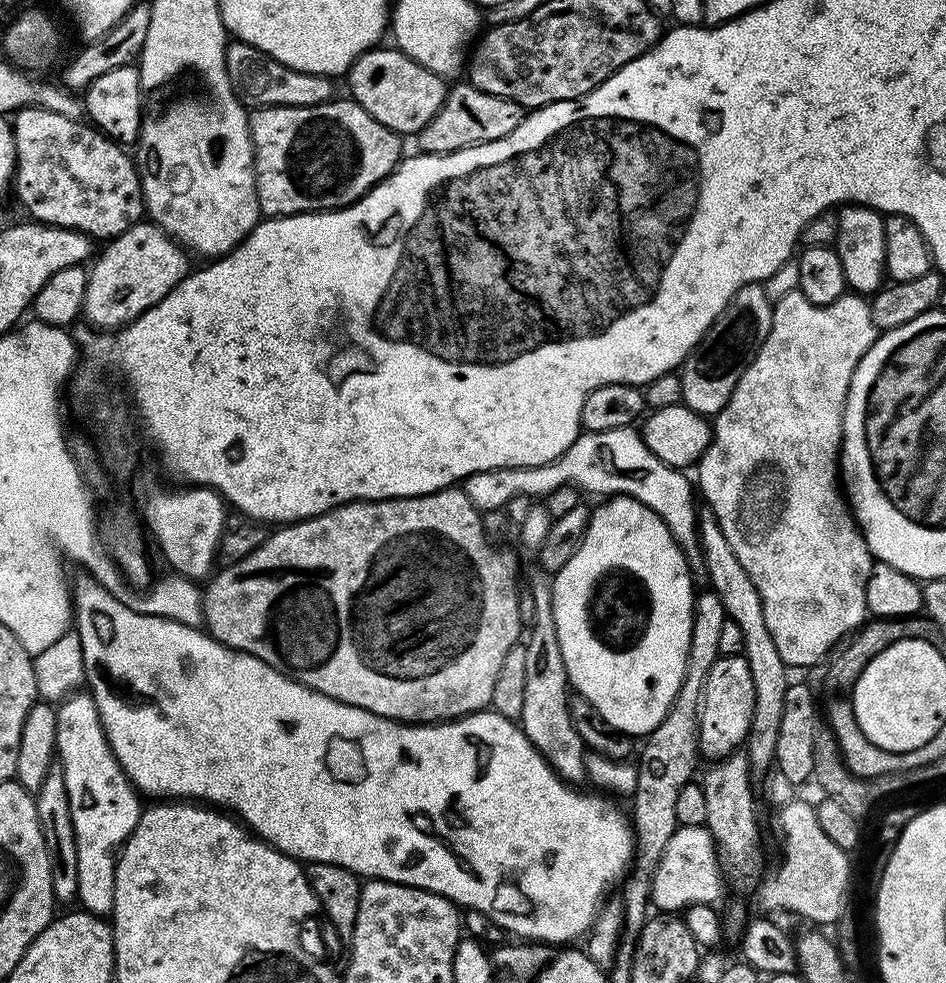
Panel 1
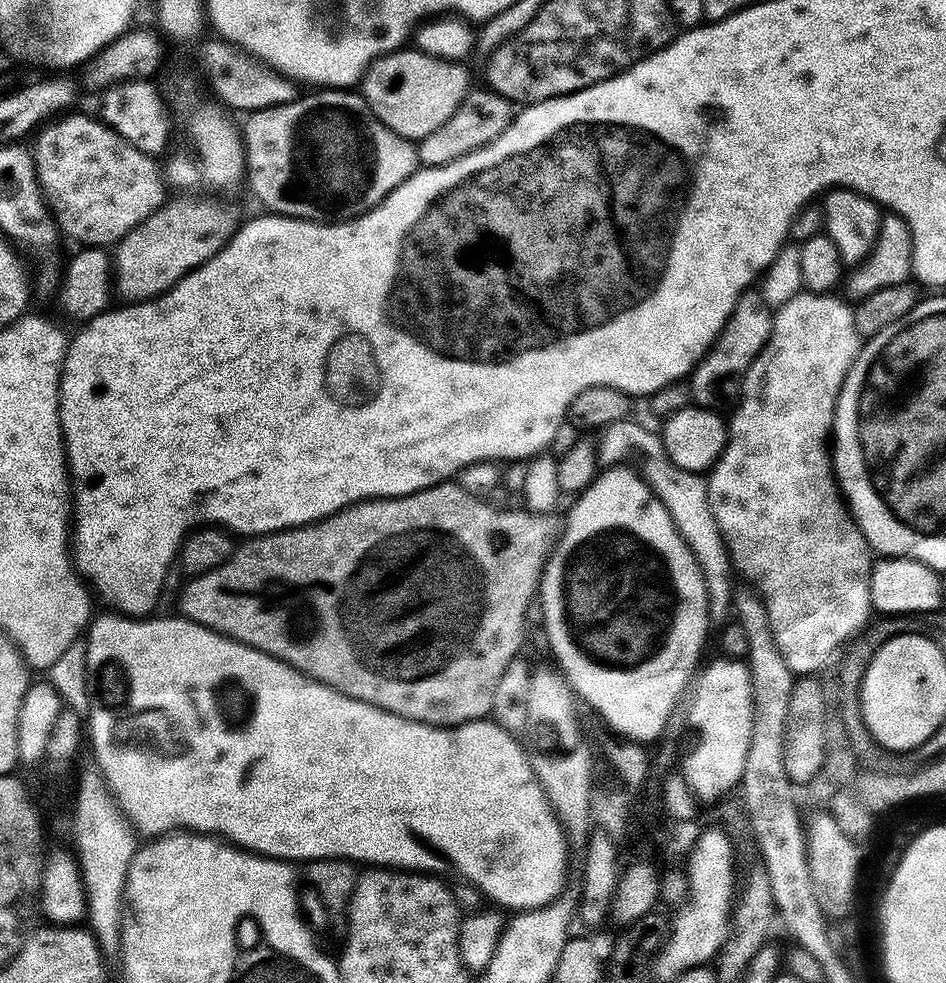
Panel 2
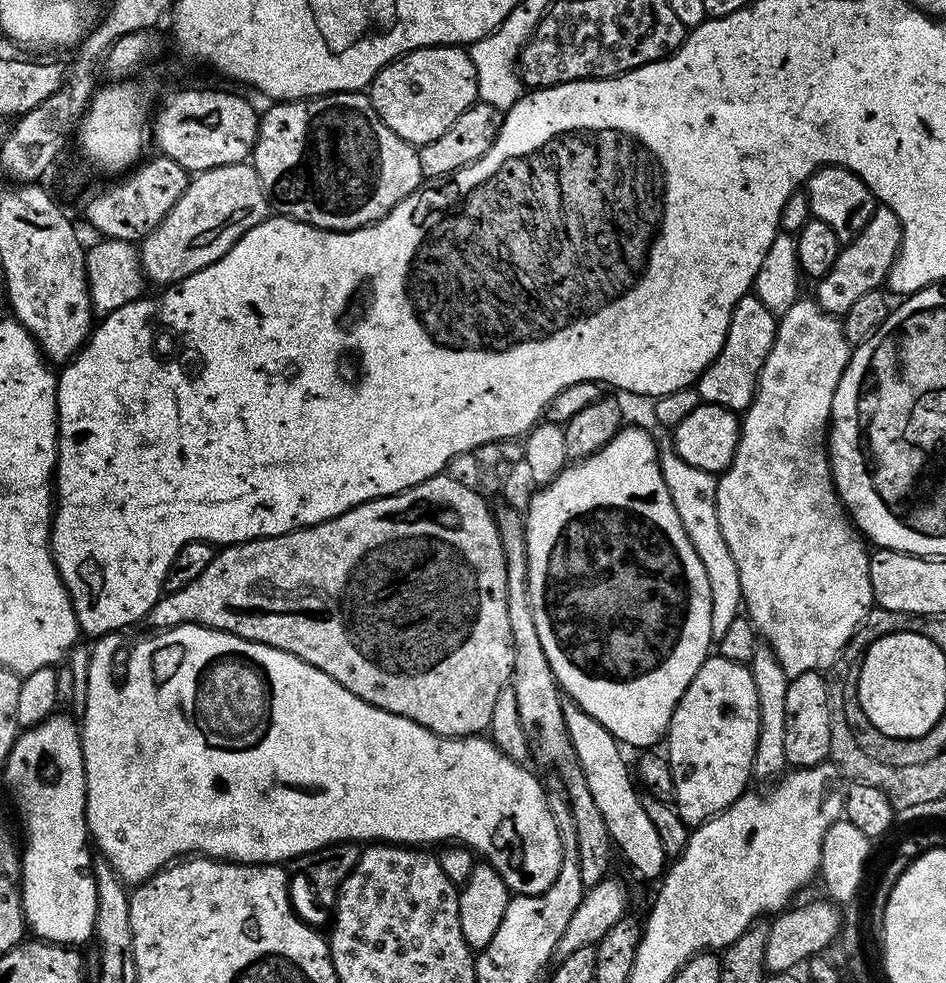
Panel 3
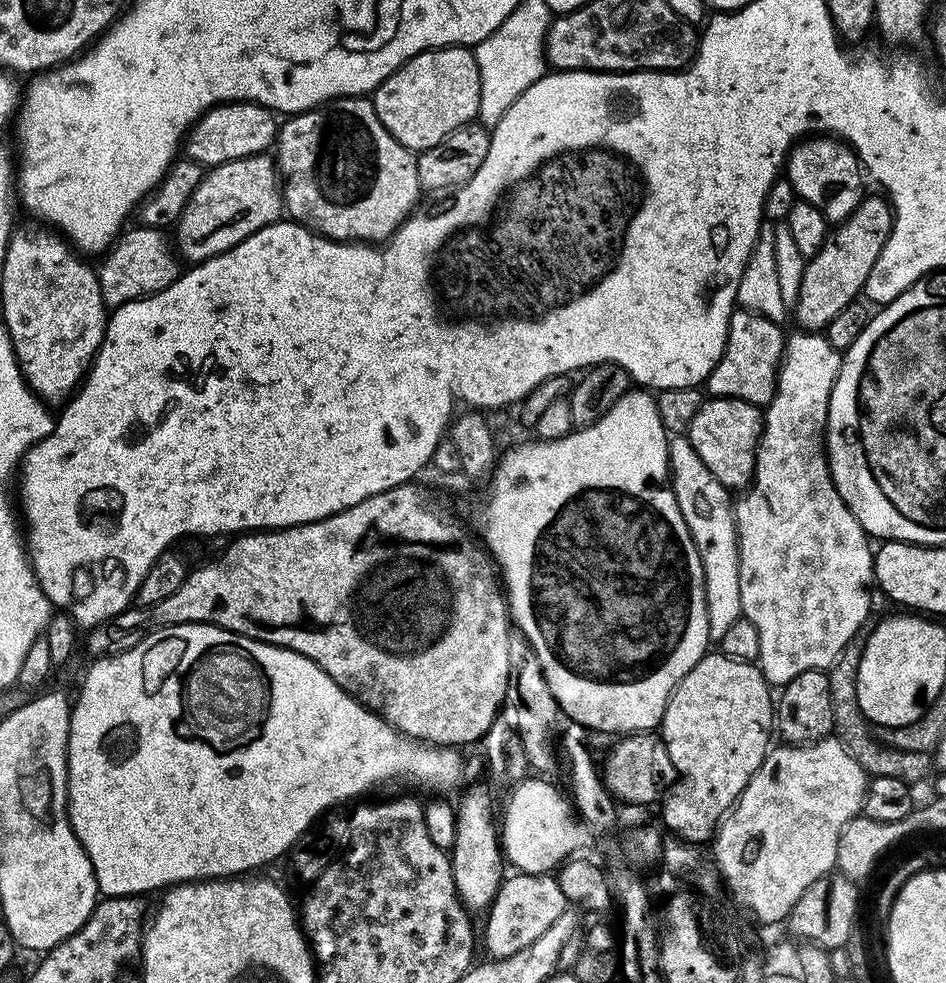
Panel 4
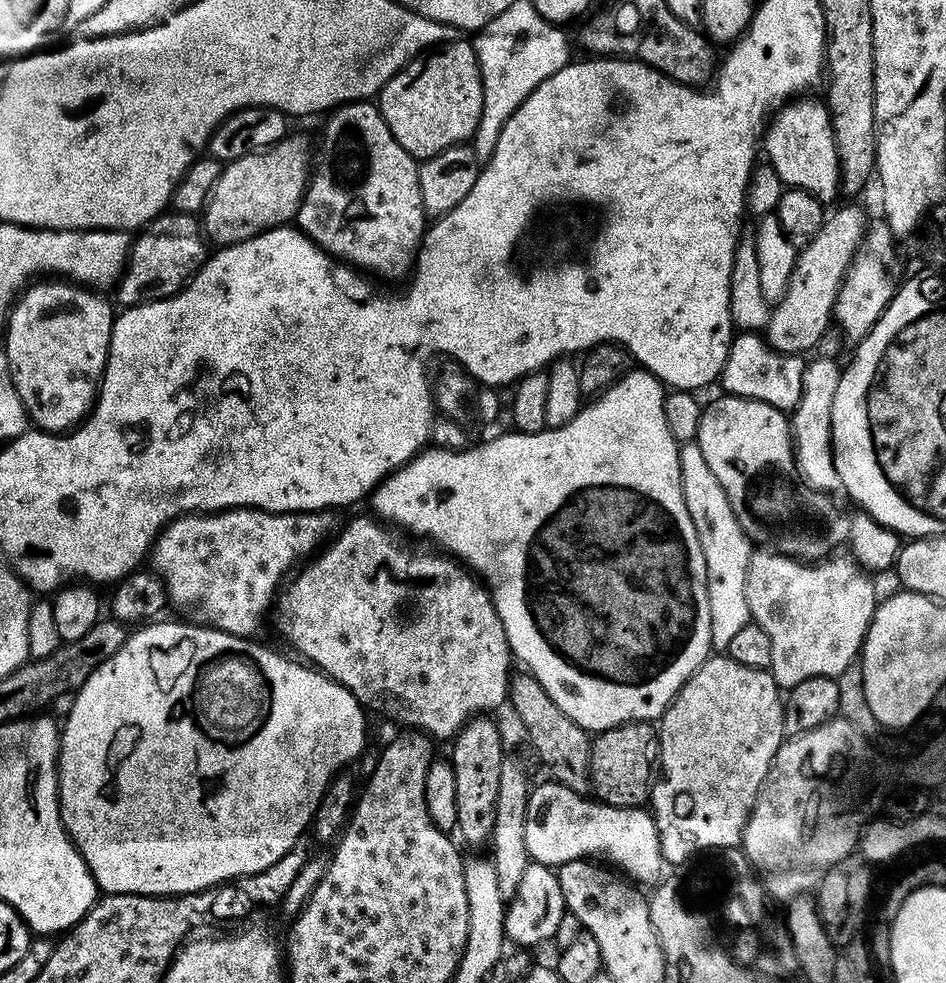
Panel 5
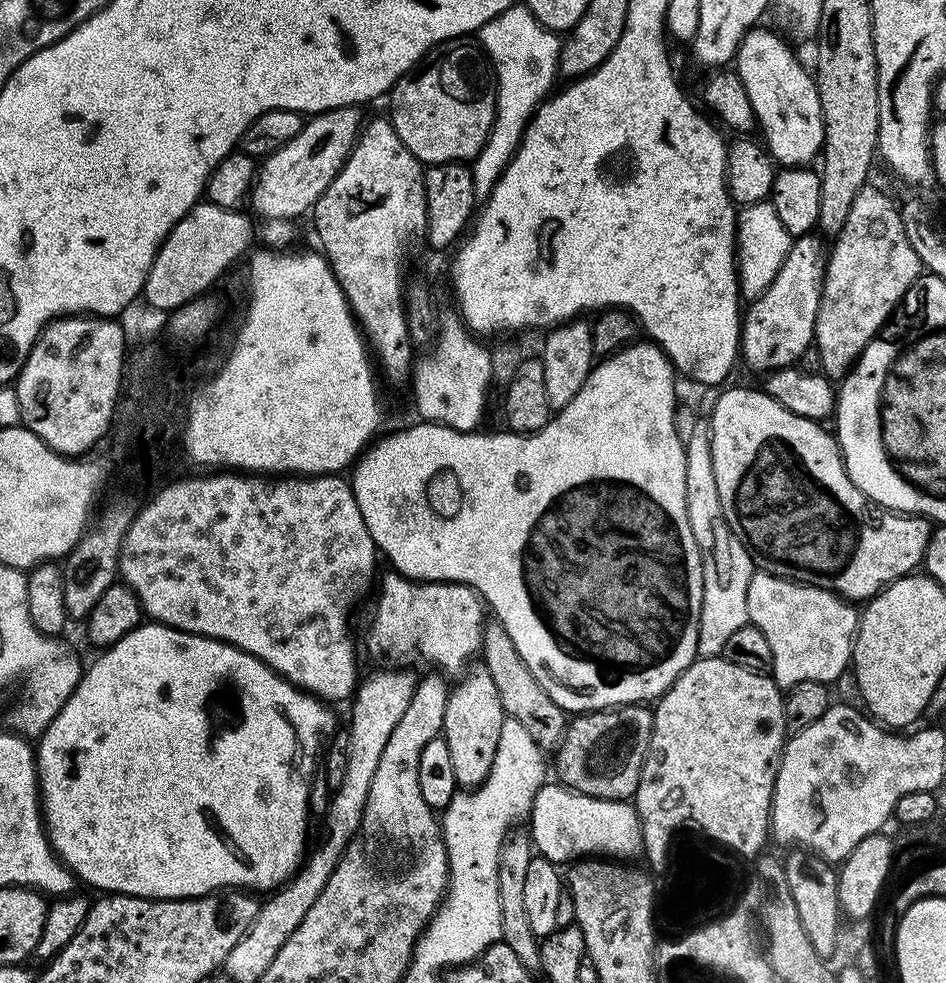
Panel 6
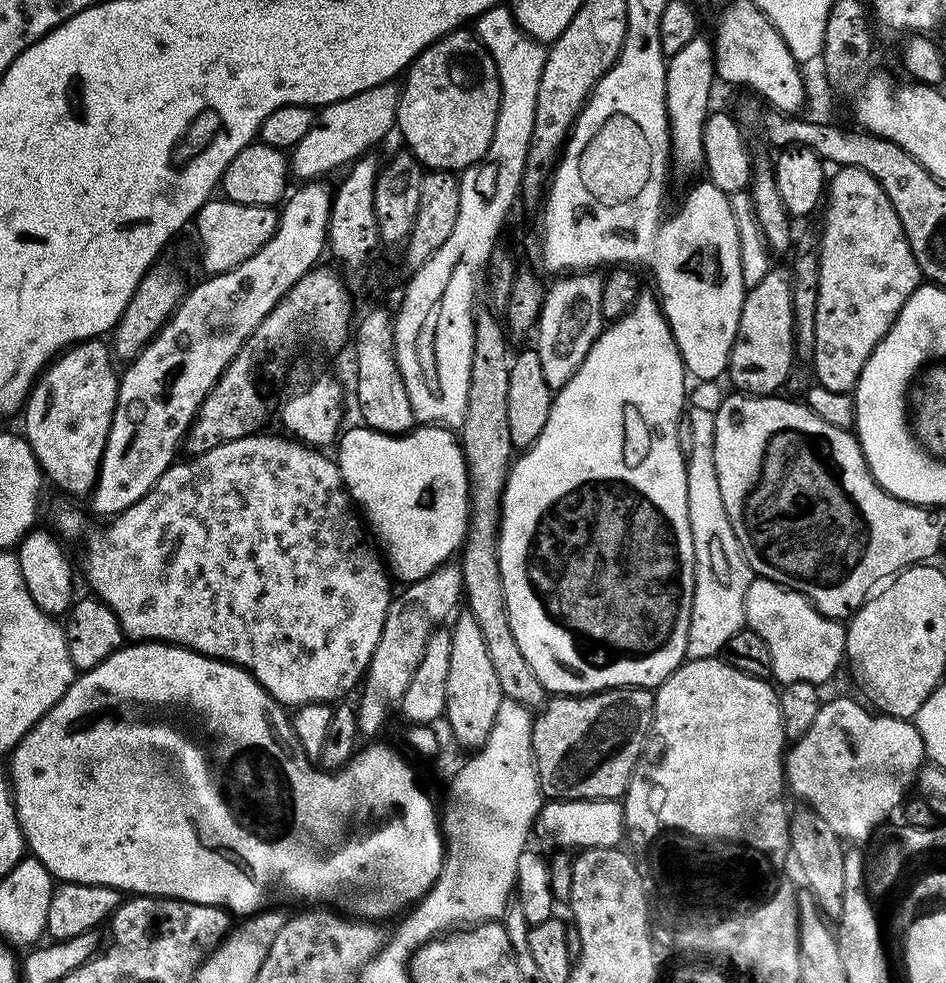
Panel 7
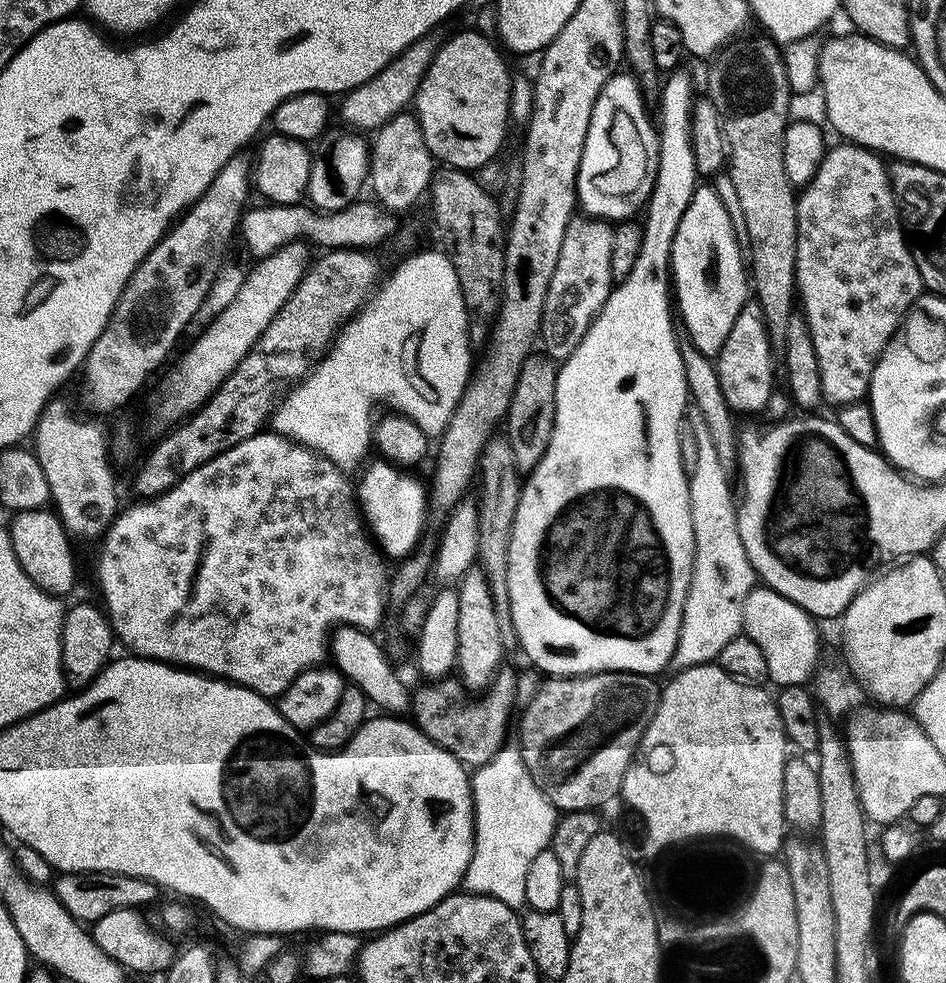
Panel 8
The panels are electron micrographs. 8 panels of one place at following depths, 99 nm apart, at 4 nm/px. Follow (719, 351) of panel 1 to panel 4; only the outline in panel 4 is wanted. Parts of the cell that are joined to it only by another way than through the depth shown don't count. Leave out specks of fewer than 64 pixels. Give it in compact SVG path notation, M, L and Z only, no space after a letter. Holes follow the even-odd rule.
M735 309L728 324L727 346L724 348L723 358L706 381L708 394L714 398L744 400L754 406L767 405L770 393L775 389L786 343L785 335L780 329L779 323L757 312Z

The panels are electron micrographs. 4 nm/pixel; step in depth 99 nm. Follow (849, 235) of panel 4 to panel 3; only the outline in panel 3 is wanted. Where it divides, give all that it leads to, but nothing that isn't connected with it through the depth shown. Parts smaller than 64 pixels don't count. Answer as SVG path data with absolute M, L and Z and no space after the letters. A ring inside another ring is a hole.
M883 206L877 207L862 231L841 247L834 266L830 266L826 275L819 277L817 284L820 285L814 293L816 303L826 312L844 314L858 298L879 289L887 281L888 272L902 251L900 243L903 237L904 231L898 214Z

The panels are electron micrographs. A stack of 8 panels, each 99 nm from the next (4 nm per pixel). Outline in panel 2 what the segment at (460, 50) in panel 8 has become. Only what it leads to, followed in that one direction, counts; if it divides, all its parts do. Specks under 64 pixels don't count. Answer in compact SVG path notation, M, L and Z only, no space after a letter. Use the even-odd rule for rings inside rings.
M397 50L380 56L364 71L362 95L370 110L394 134L418 142L438 130L470 91L463 63L443 60L419 50Z

